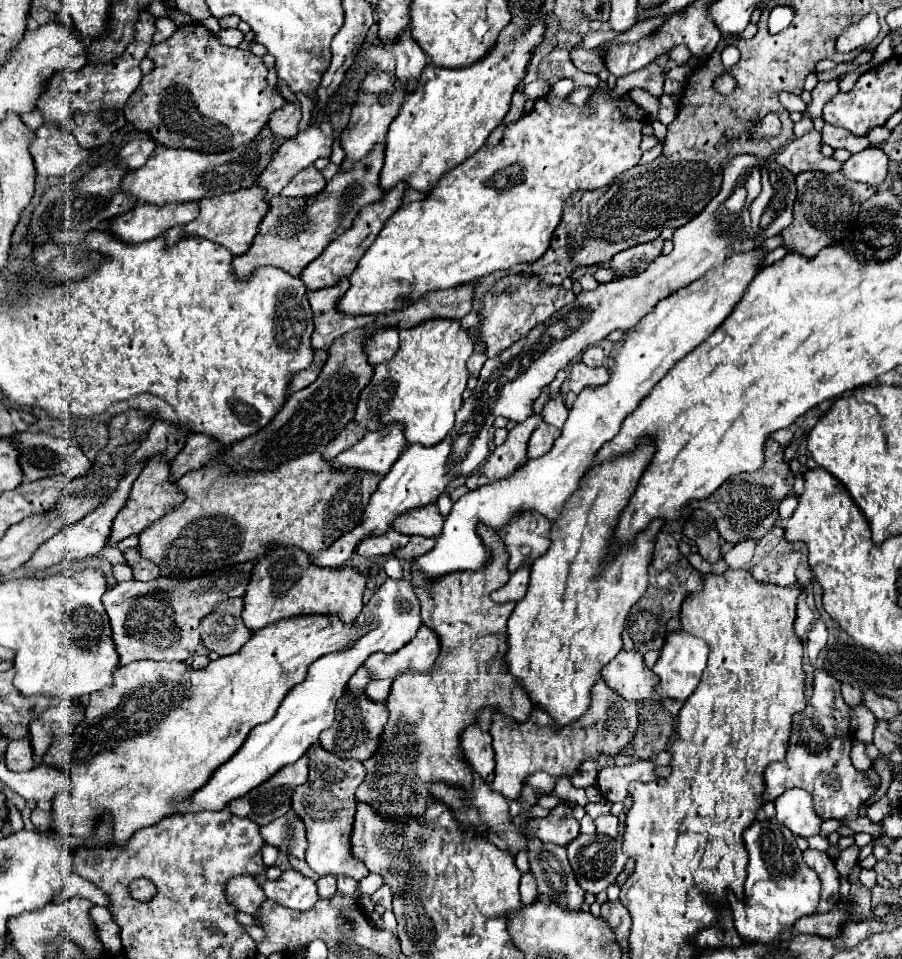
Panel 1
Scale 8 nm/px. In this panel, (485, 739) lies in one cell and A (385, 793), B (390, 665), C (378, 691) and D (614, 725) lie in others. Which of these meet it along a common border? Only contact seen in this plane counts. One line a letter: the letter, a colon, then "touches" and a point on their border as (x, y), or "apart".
A: touches (461, 749)
B: apart
C: apart
D: touches (494, 756)

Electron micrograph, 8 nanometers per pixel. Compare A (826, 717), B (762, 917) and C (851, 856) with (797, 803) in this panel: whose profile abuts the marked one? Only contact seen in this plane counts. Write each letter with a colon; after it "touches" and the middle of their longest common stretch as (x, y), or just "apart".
A: touches (809, 794)
B: touches (785, 826)
C: apart

